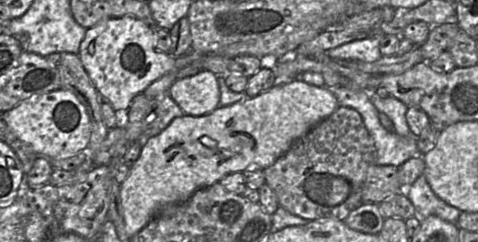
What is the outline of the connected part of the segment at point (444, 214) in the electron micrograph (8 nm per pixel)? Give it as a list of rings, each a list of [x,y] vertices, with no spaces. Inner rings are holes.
[[[422,174],[402,194],[412,202],[420,220],[434,215],[445,221],[457,224],[462,211],[441,200],[431,189]]]

